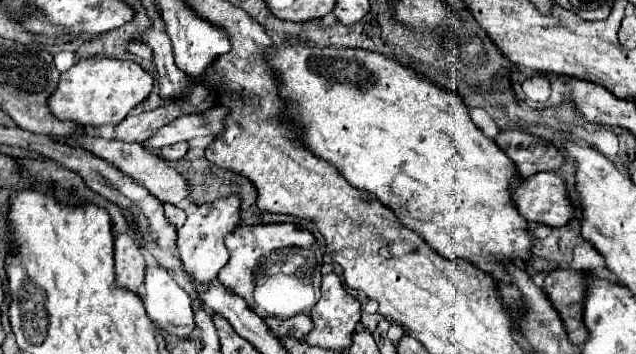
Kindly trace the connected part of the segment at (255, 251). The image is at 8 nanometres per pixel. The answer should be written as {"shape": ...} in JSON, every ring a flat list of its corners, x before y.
{"shape":[[253,224,239,226,233,234,227,234,225,246,229,250,229,262,221,268,219,282,245,298,249,308,265,318,265,324,277,338,303,338,313,328,307,314,321,296,323,254,315,236,295,224]]}

